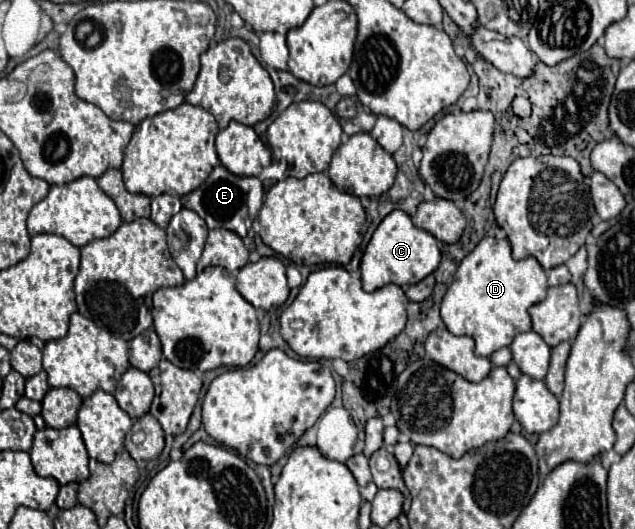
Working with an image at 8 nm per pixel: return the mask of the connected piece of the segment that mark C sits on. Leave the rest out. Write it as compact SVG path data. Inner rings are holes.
M402 210L390 212L380 226L376 228L372 240L368 242L360 270L362 270L362 286L366 292L374 292L386 284L398 284L398 286L412 286L420 280L424 280L428 274L432 274L440 264L440 246L438 240L412 224L410 216Z

